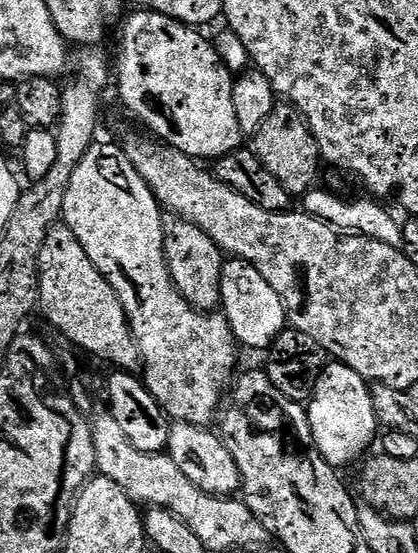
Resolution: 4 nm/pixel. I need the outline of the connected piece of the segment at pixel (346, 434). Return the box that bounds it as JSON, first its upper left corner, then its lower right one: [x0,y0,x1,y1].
[306,361,379,469]

